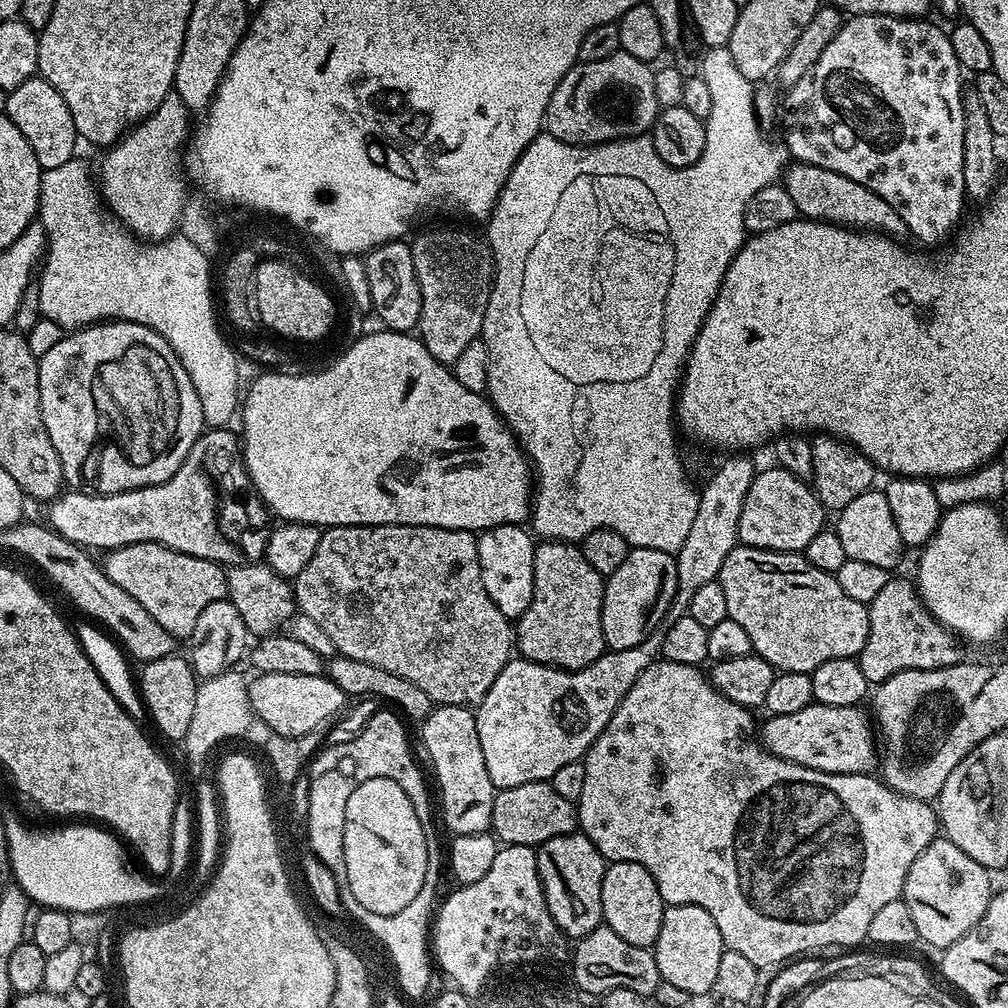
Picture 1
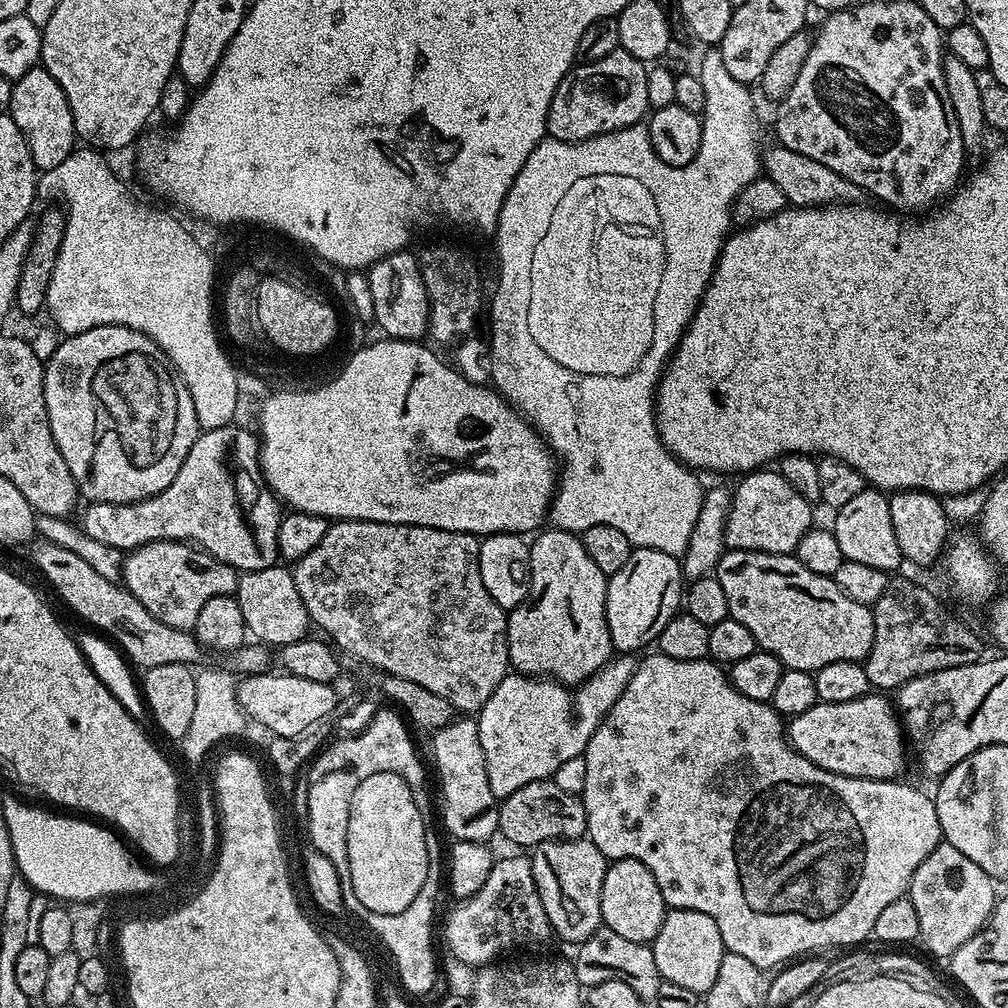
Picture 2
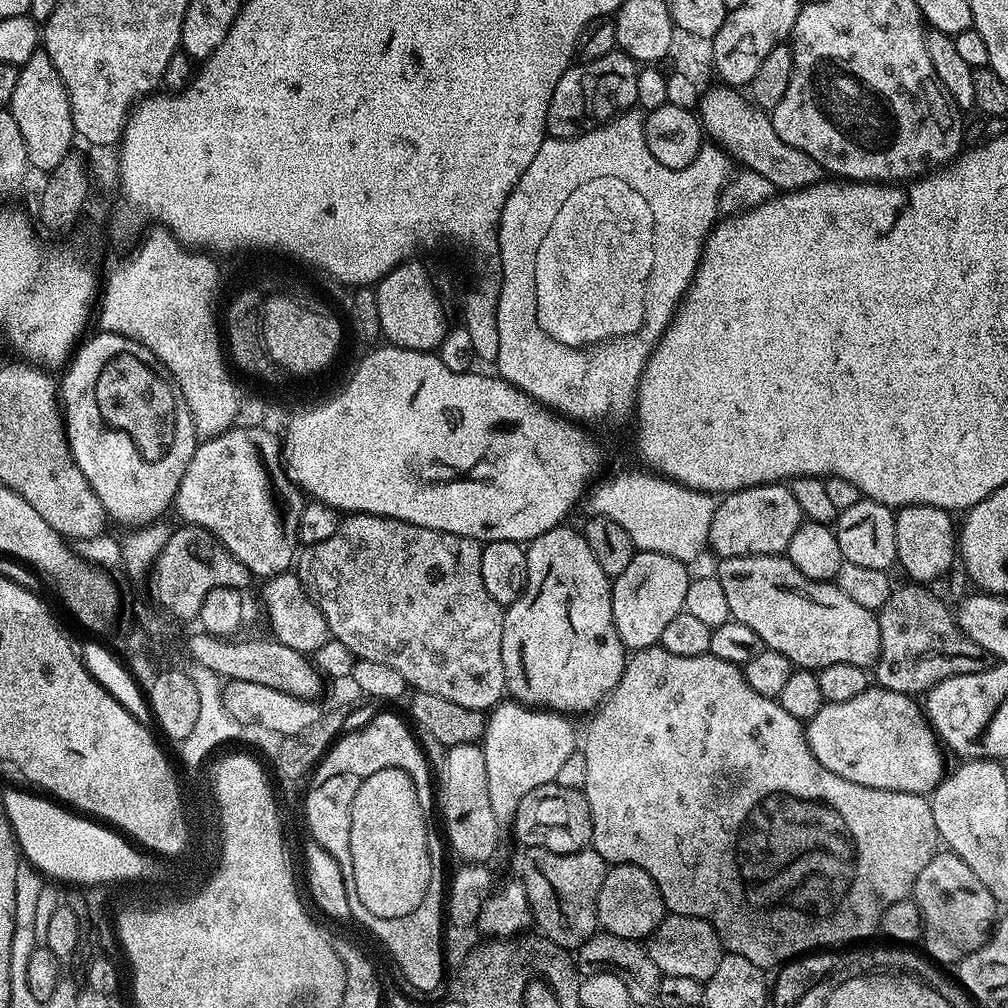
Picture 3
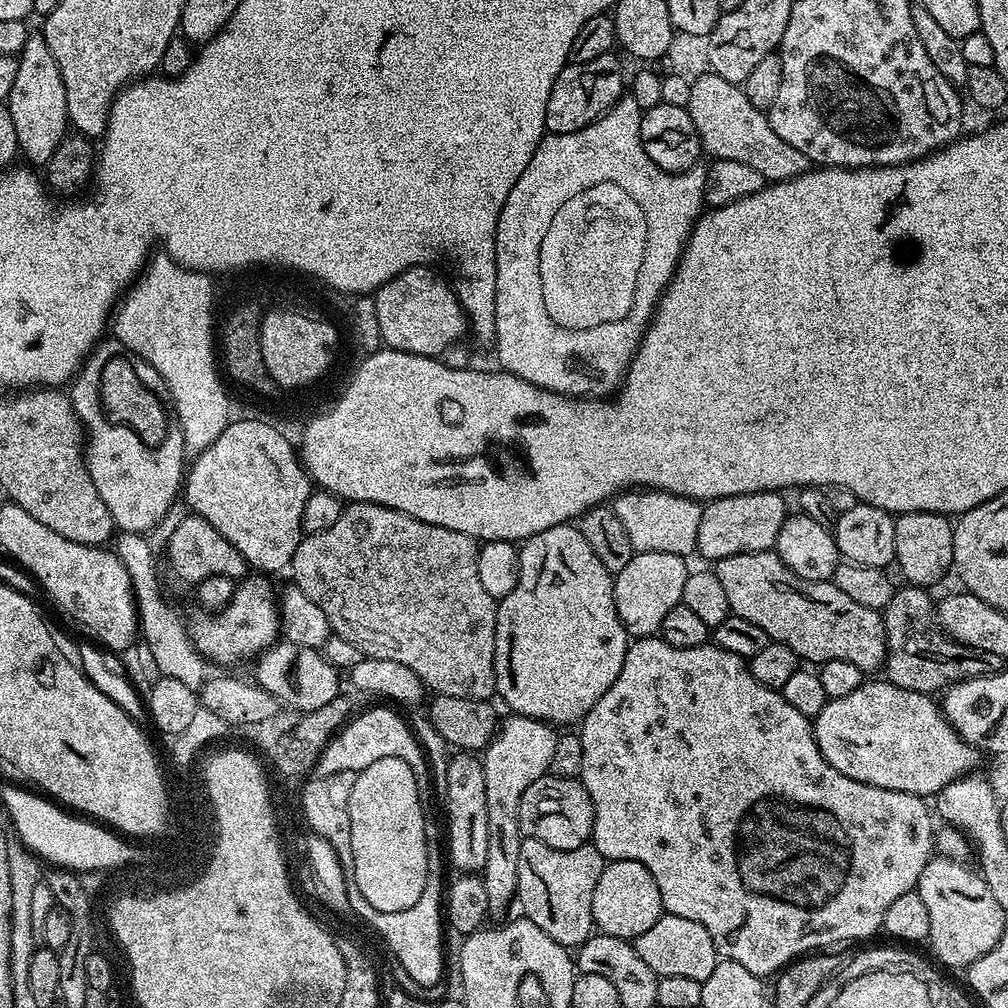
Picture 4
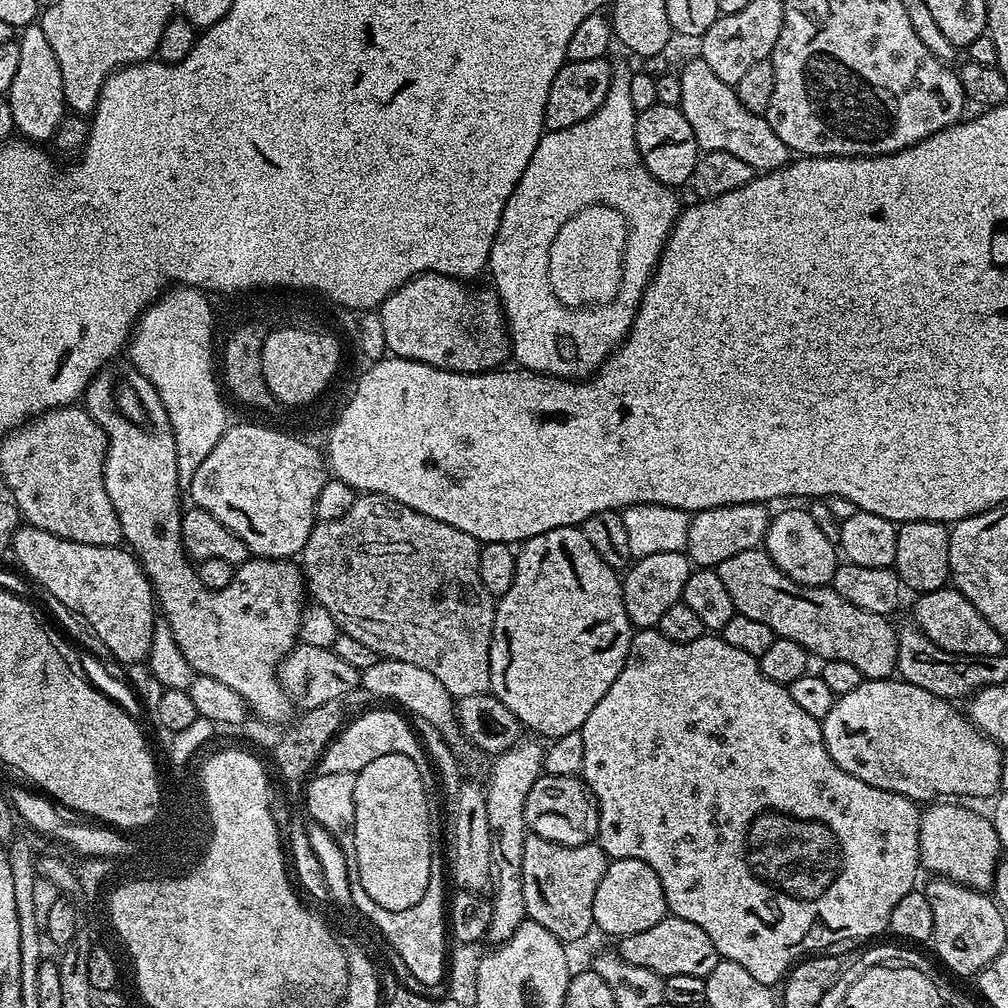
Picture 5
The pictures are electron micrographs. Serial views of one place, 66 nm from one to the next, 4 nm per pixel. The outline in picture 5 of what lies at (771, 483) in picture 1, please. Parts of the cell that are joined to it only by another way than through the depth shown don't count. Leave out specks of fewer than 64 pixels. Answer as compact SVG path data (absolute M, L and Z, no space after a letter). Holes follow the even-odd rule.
M731 504L730 506L714 506L710 510L691 513L692 521L688 531L686 555L696 568L715 570L726 558L734 558L734 554L742 554L742 550L759 548L763 545L764 535L768 529L770 512L764 504Z

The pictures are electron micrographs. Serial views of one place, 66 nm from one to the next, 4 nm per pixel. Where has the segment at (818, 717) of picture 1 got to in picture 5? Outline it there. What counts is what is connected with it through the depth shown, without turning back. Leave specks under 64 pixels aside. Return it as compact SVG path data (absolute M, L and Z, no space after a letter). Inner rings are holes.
M899 678L861 679L860 684L850 690L850 694L837 696L830 714L826 714L822 722L824 745L830 758L834 758L834 762L842 766L846 774L862 778L862 782L870 786L902 794L917 802L964 798L960 796L991 797L1001 787L999 784L1004 776L1005 753L999 744L985 736L956 707L953 701L943 700L941 696L930 694L930 690L922 690L922 686L914 686Z

